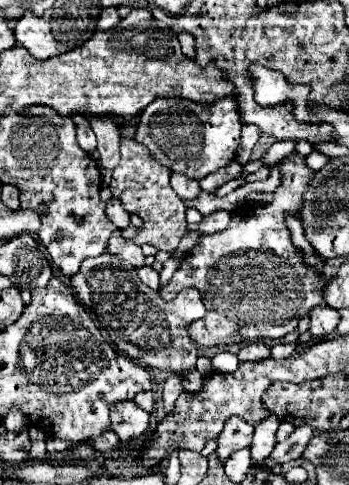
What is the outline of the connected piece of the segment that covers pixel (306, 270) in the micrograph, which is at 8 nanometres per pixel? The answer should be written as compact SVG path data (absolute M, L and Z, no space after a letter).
M293 153L281 161L283 169L283 183L275 191L275 199L269 205L259 205L245 209L231 217L225 231L203 235L199 243L191 249L191 253L181 261L179 269L175 271L171 283L163 287L159 293L163 299L173 299L183 287L195 287L203 295L203 303L207 307L207 315L187 327L187 333L191 341L195 341L201 347L215 347L215 345L233 345L241 341L253 341L253 339L277 339L285 337L287 333L297 329L297 323L303 315L307 315L313 307L323 303L323 287L321 275L317 275L311 267L307 267L297 253L297 249L291 245L289 229L285 227L285 213L297 215L301 211L301 197L315 175L311 169L305 167L303 155Z

